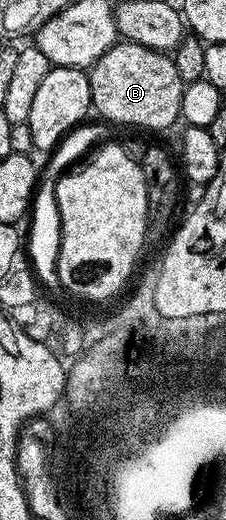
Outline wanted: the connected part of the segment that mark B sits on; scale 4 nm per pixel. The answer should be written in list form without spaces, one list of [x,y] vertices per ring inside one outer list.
[[[116,42],[113,47],[89,69],[91,78],[91,107],[100,112],[104,121],[132,124],[135,128],[167,128],[180,119],[181,98],[185,87],[181,74],[177,74],[174,59],[166,52],[149,50]]]

